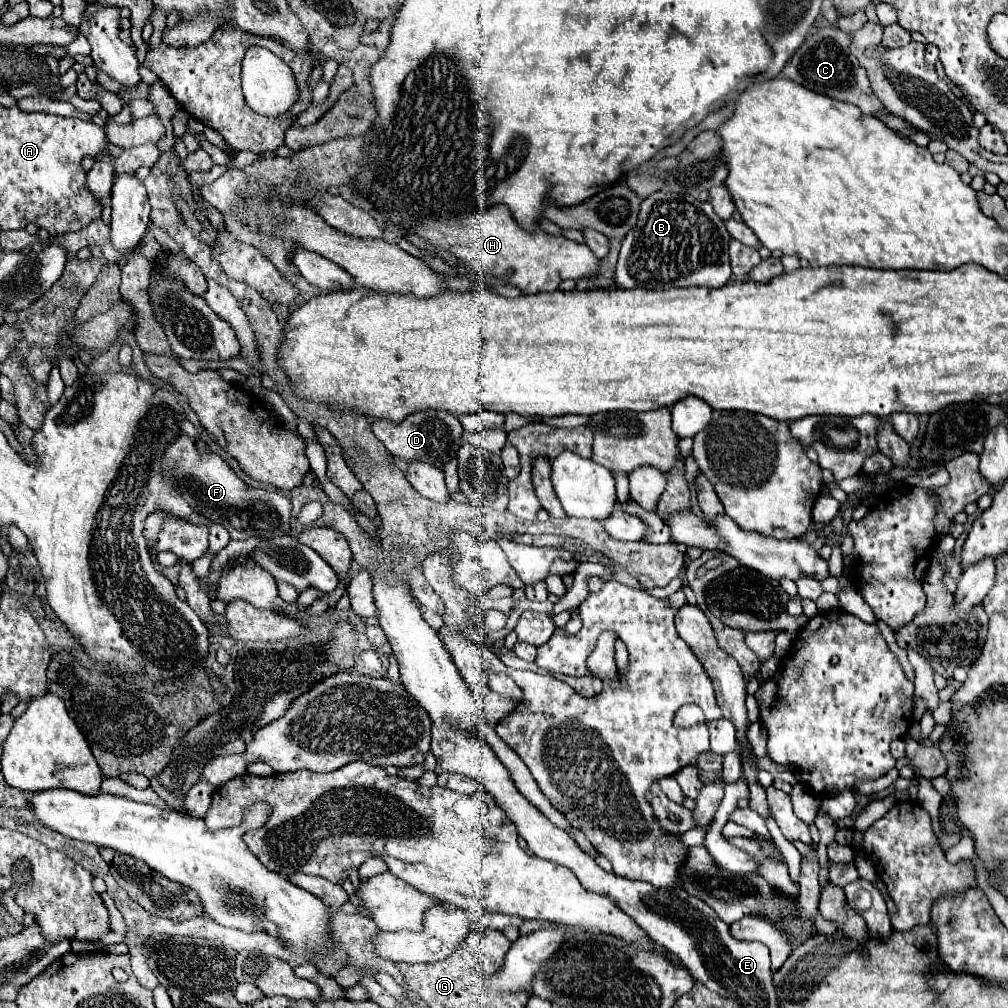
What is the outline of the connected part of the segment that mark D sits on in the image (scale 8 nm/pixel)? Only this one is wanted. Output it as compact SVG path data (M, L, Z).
M448 411L414 413L408 415L402 423L390 423L386 419L380 419L372 423L372 431L394 457L404 459L408 463L422 461L434 467L442 467L448 459L456 457L456 451L460 447L460 437L462 437L460 421Z

